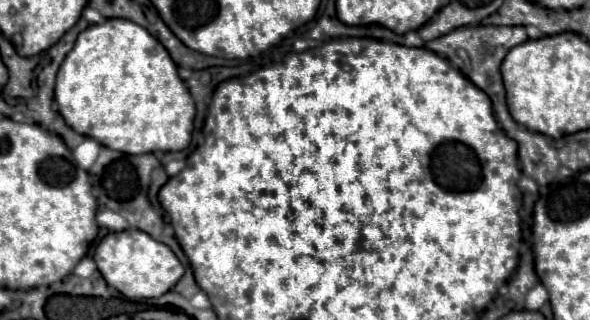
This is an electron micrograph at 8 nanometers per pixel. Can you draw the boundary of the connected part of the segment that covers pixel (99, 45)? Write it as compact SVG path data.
M106 19L100 25L86 27L72 51L66 55L56 75L54 95L60 115L80 135L96 139L100 145L128 155L154 151L182 151L190 143L194 123L194 101L178 77L178 67L168 51L140 25L128 19Z

